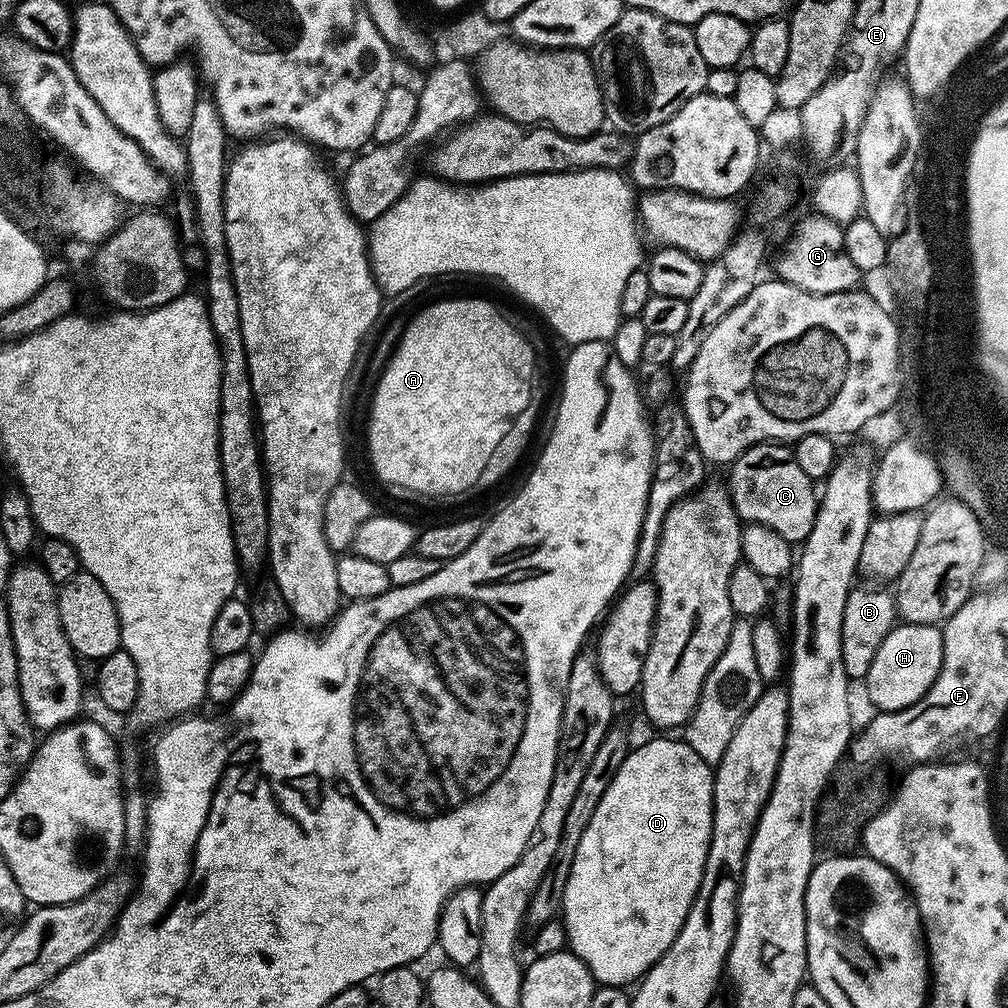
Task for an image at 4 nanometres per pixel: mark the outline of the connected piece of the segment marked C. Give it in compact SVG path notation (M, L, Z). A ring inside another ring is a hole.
M787 443L756 444L733 460L727 472L726 487L744 524L766 526L774 534L782 534L793 546L808 537L816 521L818 488L798 466L796 453Z

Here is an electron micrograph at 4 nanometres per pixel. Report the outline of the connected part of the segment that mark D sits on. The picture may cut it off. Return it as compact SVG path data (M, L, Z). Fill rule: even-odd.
M648 740L631 749L627 758L618 766L618 774L614 774L614 782L610 782L606 794L602 794L602 802L598 802L598 810L594 810L594 818L590 818L590 826L586 826L586 834L582 834L582 842L578 842L578 850L574 854L574 866L570 866L570 878L566 878L564 891L564 907L562 919L564 929L568 931L567 947L590 970L593 980L600 986L635 985L652 969L670 950L674 938L682 930L682 922L686 922L686 914L690 914L690 906L698 894L698 886L702 882L702 874L706 870L706 854L712 841L712 795L714 794L713 765L708 764L685 743L677 740Z

